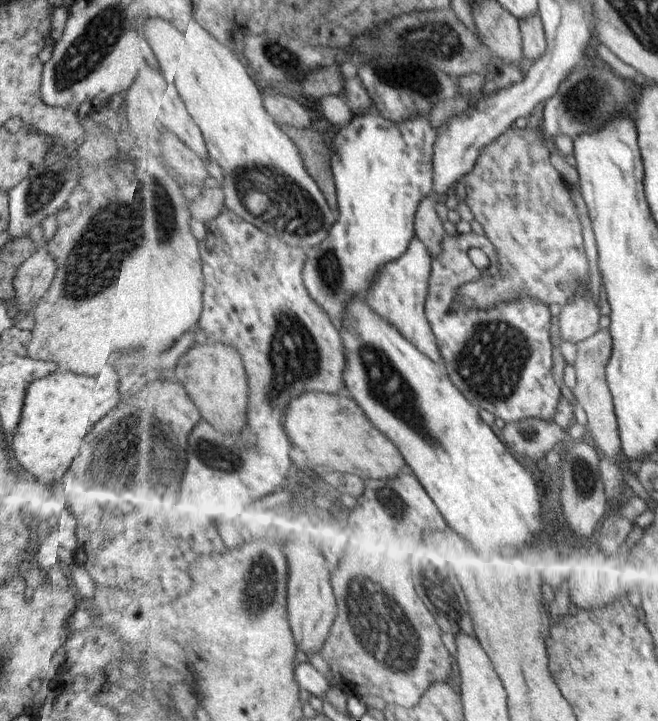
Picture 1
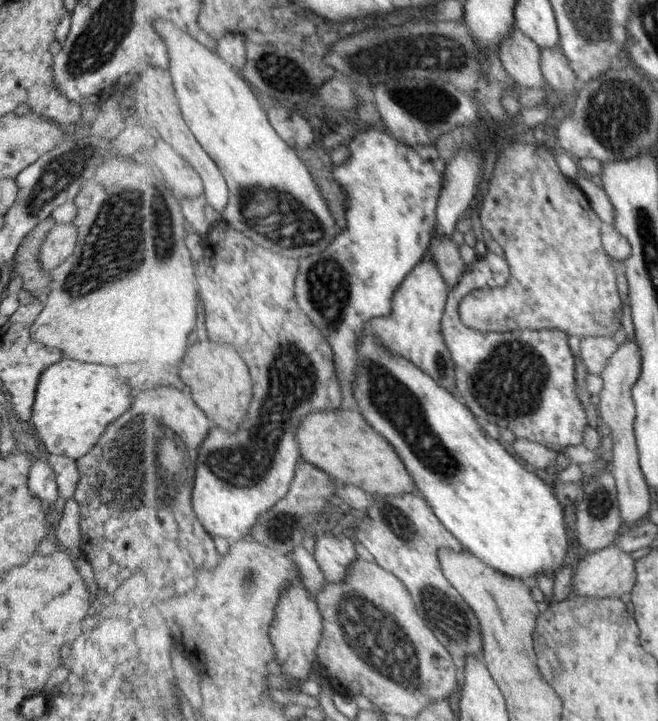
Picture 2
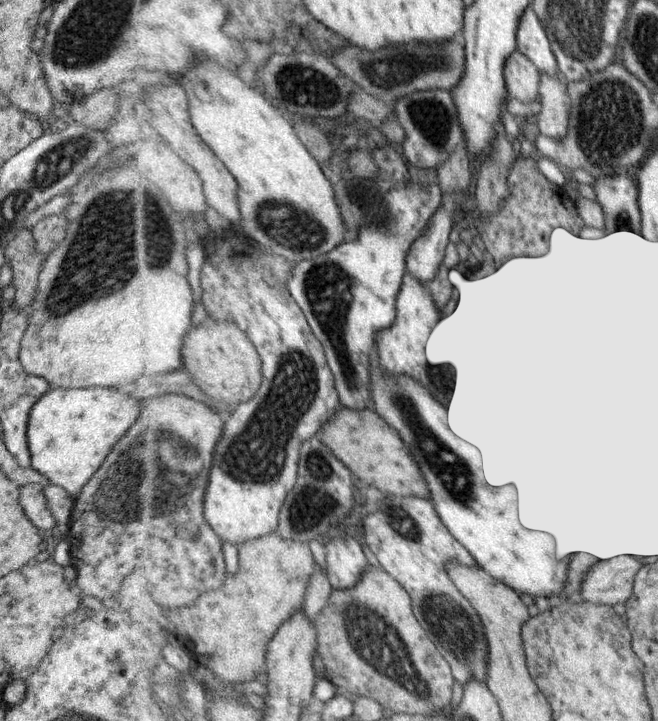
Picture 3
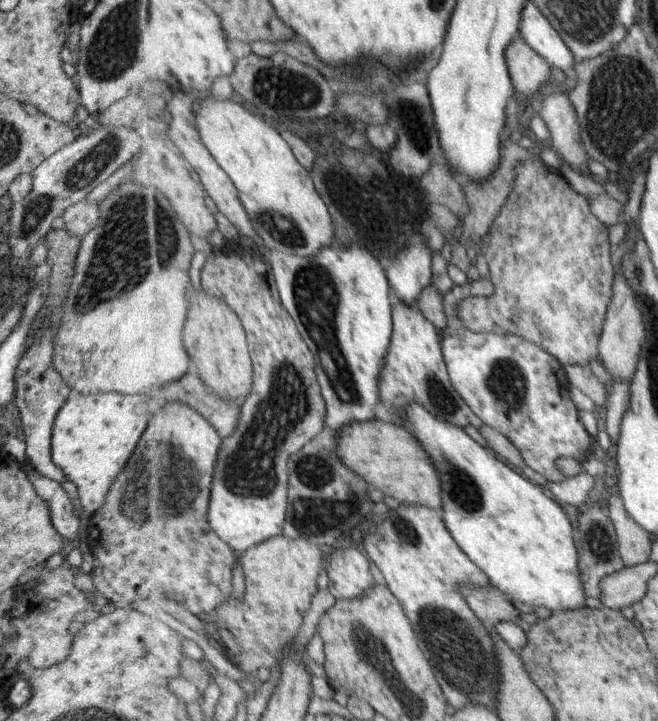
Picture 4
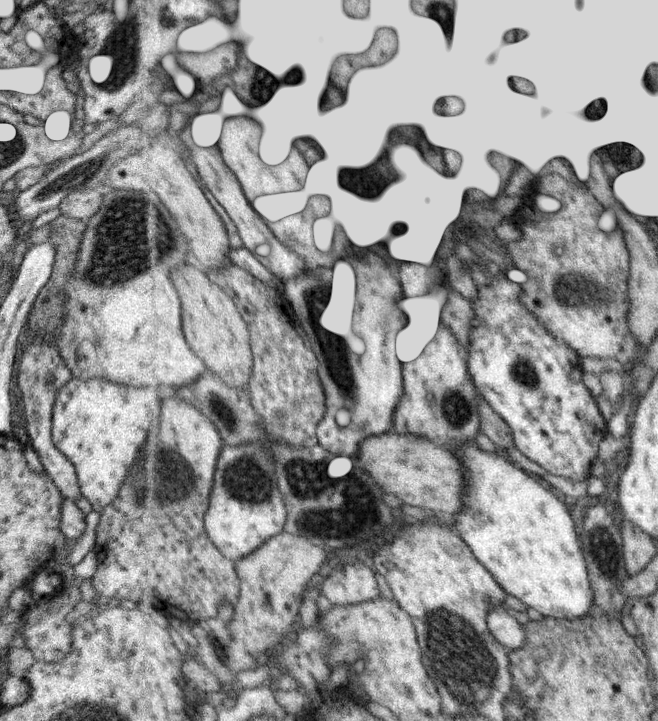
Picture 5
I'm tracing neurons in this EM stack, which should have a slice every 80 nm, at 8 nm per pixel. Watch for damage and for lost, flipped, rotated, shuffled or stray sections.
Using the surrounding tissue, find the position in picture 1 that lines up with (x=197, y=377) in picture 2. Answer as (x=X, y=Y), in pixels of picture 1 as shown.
(x=196, y=369)

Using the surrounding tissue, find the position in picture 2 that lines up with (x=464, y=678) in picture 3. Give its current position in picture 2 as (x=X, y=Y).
(x=469, y=679)

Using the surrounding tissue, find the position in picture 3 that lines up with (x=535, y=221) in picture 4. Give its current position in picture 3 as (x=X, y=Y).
(x=538, y=229)

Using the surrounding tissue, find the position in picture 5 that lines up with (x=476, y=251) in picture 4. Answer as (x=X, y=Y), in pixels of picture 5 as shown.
(x=492, y=238)

